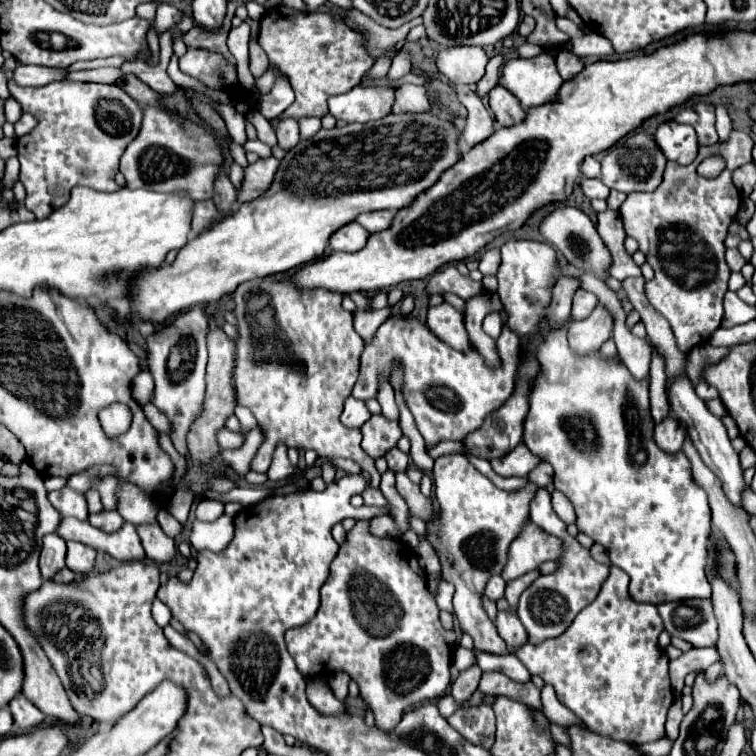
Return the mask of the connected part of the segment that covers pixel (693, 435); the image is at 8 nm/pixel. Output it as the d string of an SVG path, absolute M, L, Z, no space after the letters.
M685 375L675 377L675 381L667 389L667 397L669 397L671 411L687 425L687 431L689 431L687 435L689 435L693 447L699 451L703 463L721 479L721 483L725 487L725 495L729 497L729 501L733 501L733 505L741 505L741 491L745 489L743 469L739 465L737 451L731 447L731 441L727 437L727 429L725 429L723 421L707 409L707 403L701 397L697 397L691 381Z

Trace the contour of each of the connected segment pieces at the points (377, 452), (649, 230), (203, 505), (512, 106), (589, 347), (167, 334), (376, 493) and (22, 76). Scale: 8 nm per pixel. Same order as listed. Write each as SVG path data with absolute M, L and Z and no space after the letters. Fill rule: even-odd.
M377 413L371 415L371 419L365 421L365 425L361 425L361 433L363 433L361 441L363 451L373 459L377 459L397 445L401 437L401 427L399 421L391 421L383 413Z
M731 131L727 141L699 147L693 163L667 163L661 185L651 193L629 193L619 213L629 237L635 237L647 263L655 271L655 279L645 283L649 303L671 323L679 351L687 353L695 345L705 343L723 319L723 295L731 269L725 261L725 237L741 195L731 183L731 171L751 161L755 141L743 131ZM707 155L723 155L727 161L719 177L707 179L697 175L697 165Z
M205 499L205 501L199 501L195 515L197 515L199 521L215 521L215 519L219 519L223 515L223 507L225 507L223 501Z
M495 85L489 91L489 107L495 115L495 119L503 125L509 127L513 123L523 121L523 109L521 103L517 101L517 97L513 97L513 93L509 93L509 89L505 89L503 85Z
M599 303L587 319L569 323L567 341L577 355L589 355L611 337L611 331L613 331L613 317Z
M191 307L179 313L173 321L159 327L151 337L147 337L147 363L155 379L153 405L157 405L173 425L173 445L181 455L187 455L187 431L193 417L201 411L201 401L205 393L205 365L207 365L207 333L209 319L203 307Z
M367 487L363 493L361 493L365 505L377 505L377 507L385 507L387 501L383 497L383 493L379 489L373 489L373 487Z
M19 65L13 73L13 81L17 85L33 85L41 87L47 85L49 81L63 81L67 75L65 69L55 69L55 67L39 67L39 65Z

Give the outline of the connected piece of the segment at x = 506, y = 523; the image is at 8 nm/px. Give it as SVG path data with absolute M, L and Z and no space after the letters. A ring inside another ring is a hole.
M449 453L435 459L433 467L435 495L439 503L437 529L439 533L427 533L429 543L445 557L443 577L455 585L453 609L461 631L469 633L475 641L475 651L491 655L509 655L505 641L501 641L495 623L481 607L481 593L491 573L501 573L507 547L517 537L523 521L529 517L529 501L537 491L537 485L525 485L517 493L497 489L487 477L483 477L463 453ZM453 557L453 561L449 561Z

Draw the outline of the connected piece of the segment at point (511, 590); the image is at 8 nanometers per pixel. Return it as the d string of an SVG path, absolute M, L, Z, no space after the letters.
M525 573L523 577L517 577L517 579L513 579L513 581L509 581L507 583L507 587L505 587L505 599L507 599L507 603L515 609L517 607L517 597L531 585L531 581L533 579L527 579L529 575Z

